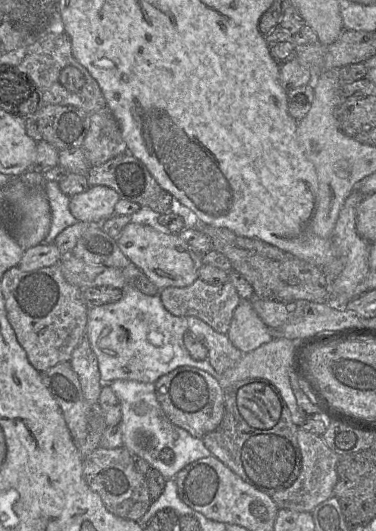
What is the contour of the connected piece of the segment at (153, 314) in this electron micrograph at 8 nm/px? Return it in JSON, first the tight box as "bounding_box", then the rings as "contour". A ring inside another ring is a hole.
{"bounding_box":[86,286,221,386],"contour":[[[126,286],[122,298],[88,309],[86,335],[100,372],[102,386],[115,380],[155,383],[161,376],[180,366],[192,366],[212,375],[220,384],[221,377],[208,359],[195,360],[187,351],[183,336],[188,331],[186,317],[171,314],[159,296],[143,294]]]}

